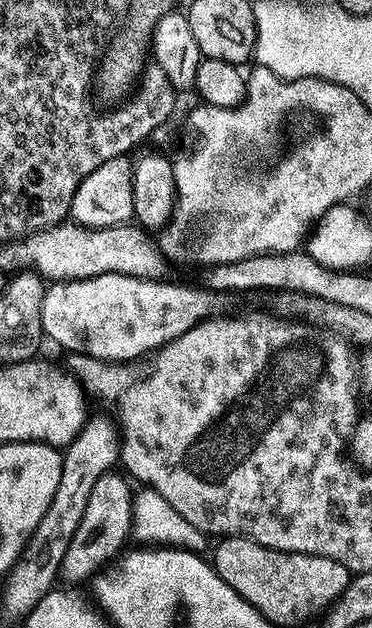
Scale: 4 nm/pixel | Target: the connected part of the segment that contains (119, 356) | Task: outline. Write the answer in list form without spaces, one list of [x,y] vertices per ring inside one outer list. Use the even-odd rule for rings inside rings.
[[[122,274],[96,275],[93,278],[53,281],[44,291],[40,329],[43,337],[57,342],[65,352],[88,355],[105,364],[128,362],[131,358],[151,355],[160,347],[173,342],[182,332],[204,321],[213,313],[213,295],[207,289],[194,290],[188,286],[170,286],[149,278],[135,278]]]

